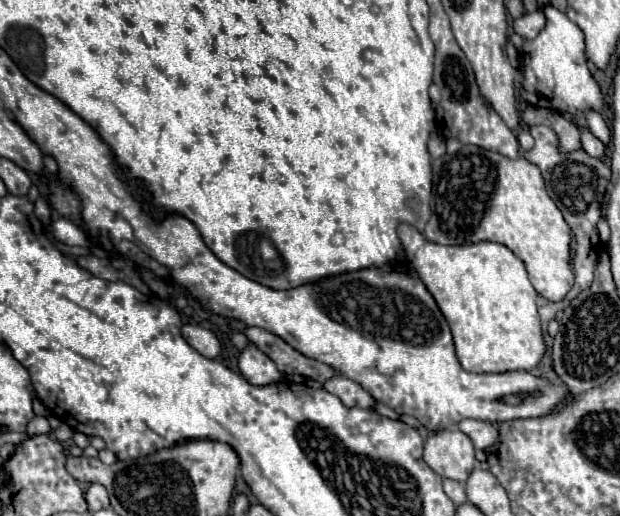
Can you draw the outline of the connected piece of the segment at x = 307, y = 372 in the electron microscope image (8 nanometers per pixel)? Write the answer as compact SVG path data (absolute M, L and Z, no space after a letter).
M248 327L246 337L250 339L250 343L262 349L278 365L280 373L286 373L286 375L296 373L296 375L302 375L302 377L308 377L320 383L326 383L330 377L336 375L336 371L330 365L302 355L300 351L290 347L286 341L282 341L278 335L266 329Z

